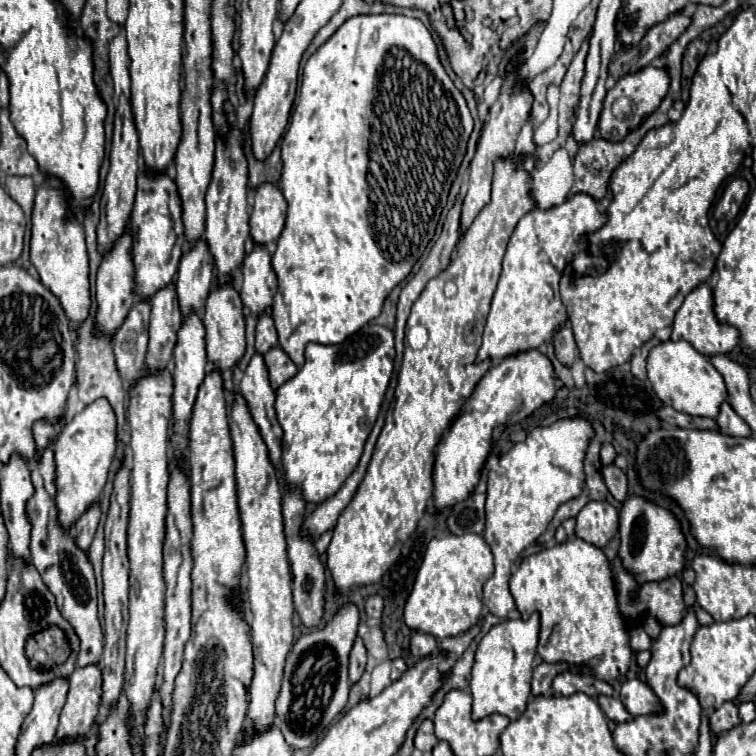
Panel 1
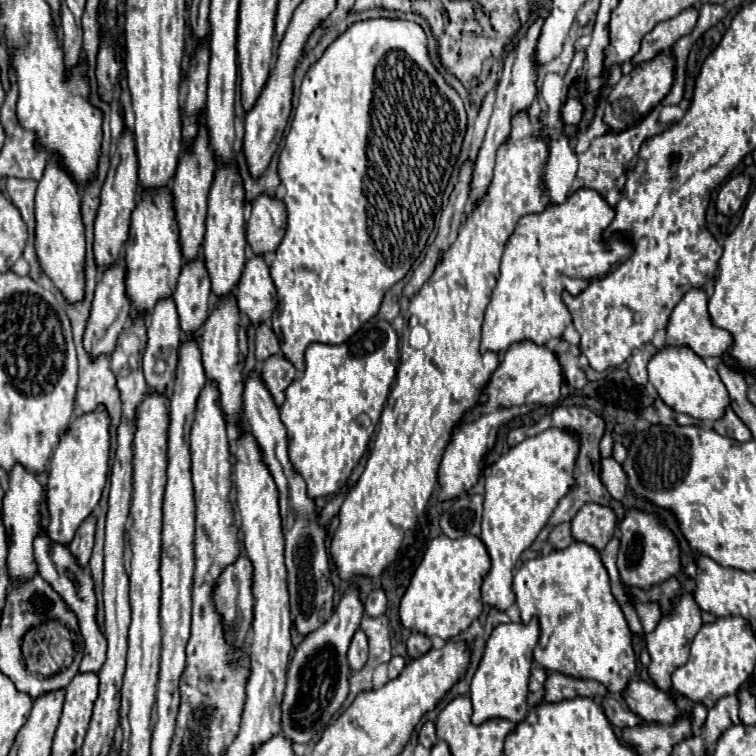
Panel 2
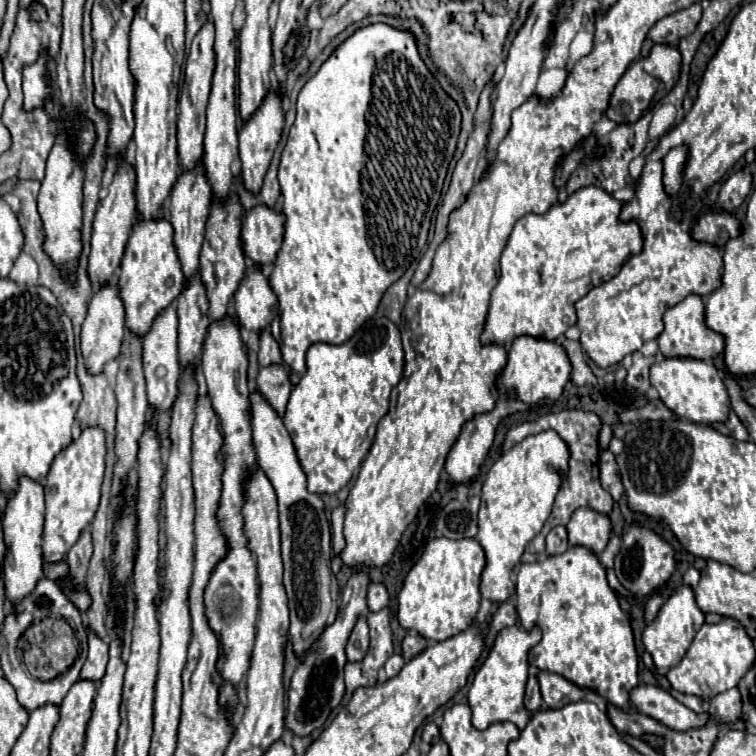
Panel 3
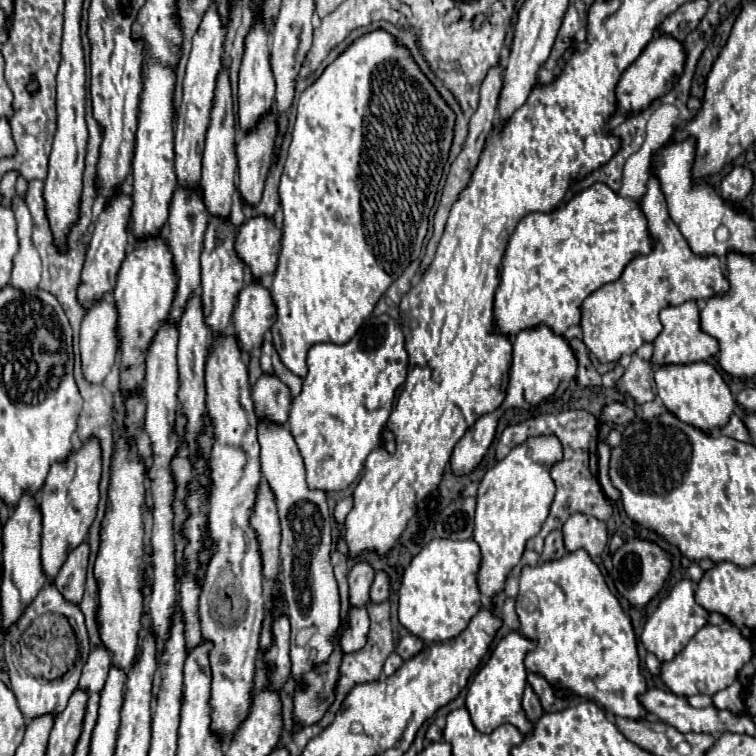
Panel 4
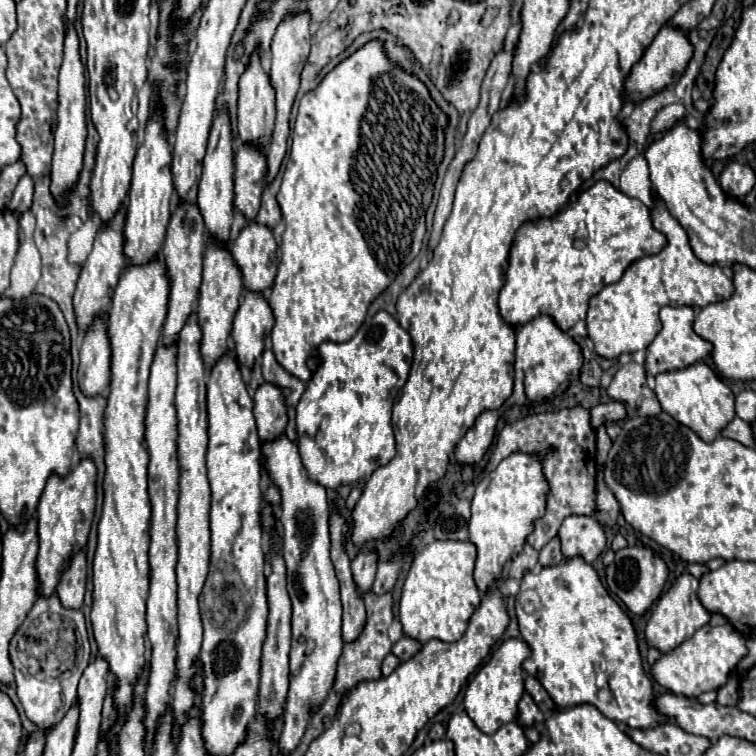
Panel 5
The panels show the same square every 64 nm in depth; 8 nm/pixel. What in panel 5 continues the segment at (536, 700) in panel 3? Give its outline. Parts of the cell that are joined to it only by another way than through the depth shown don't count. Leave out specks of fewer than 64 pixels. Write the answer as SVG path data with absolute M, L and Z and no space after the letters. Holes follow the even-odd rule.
M524 694L522 700L520 700L520 704L518 704L518 724L522 728L528 728L528 726L540 724L542 720L544 720L544 716L538 710L538 706L534 704L534 700L528 694Z

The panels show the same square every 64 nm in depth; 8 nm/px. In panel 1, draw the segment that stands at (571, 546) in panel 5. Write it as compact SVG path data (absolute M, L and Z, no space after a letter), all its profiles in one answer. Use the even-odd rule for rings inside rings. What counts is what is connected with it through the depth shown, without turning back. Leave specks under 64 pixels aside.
M588 502L576 516L576 536L604 548L618 530L618 512L608 502Z

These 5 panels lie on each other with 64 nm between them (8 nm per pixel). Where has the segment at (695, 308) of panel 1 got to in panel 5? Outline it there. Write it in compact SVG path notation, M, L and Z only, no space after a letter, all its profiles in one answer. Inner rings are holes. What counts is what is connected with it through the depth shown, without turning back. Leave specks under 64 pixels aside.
M664 306L660 310L660 320L662 320L662 330L656 334L652 344L646 348L646 374L648 376L658 376L662 372L674 372L692 366L700 358L708 356L712 346L710 342L702 340L700 336L694 334L692 322L694 322L694 310L690 306Z

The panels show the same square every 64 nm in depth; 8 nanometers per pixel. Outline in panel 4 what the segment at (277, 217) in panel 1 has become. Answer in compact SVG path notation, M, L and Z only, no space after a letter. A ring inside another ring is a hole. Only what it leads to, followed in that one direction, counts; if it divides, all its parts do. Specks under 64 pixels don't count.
M266 216L250 218L240 226L236 236L236 252L240 252L240 260L244 260L250 268L256 282L260 282L266 274L276 272L280 236L280 230Z

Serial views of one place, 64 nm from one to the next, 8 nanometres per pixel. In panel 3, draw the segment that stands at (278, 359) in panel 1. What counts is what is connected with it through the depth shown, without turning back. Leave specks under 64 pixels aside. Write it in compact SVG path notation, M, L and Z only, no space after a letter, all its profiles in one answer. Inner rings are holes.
M282 366L262 368L258 374L256 392L260 392L260 396L264 396L264 400L268 400L268 404L272 404L276 414L282 418L284 408L288 404L288 396L292 392L292 384L288 380L288 370L284 370Z

